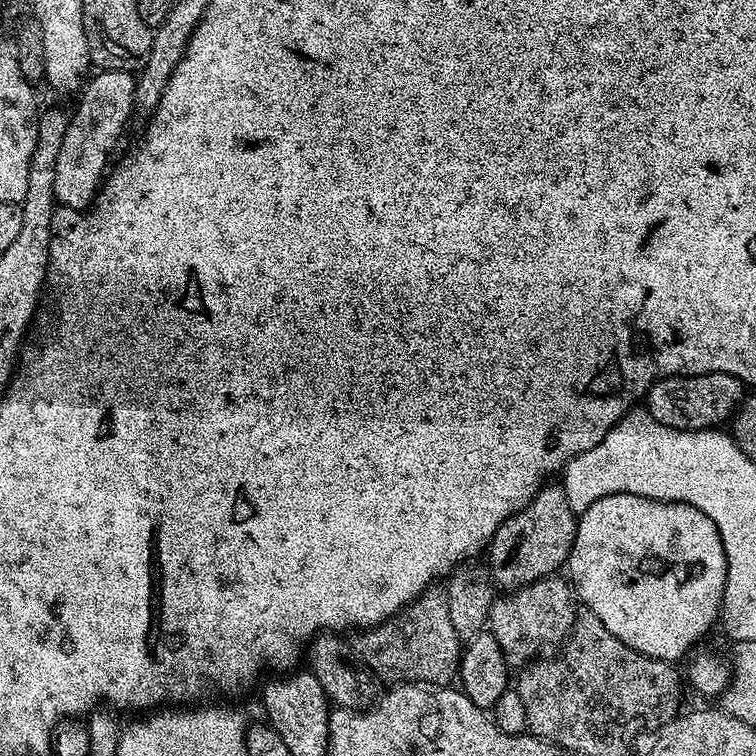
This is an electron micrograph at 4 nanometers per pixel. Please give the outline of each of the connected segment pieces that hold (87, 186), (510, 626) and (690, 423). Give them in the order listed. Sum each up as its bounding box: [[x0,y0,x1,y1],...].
[[54,69,137,210],[487,574,578,666],[646,372,746,430]]

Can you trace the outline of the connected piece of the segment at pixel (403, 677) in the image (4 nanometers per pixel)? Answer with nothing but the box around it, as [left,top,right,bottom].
[350,591,462,684]

